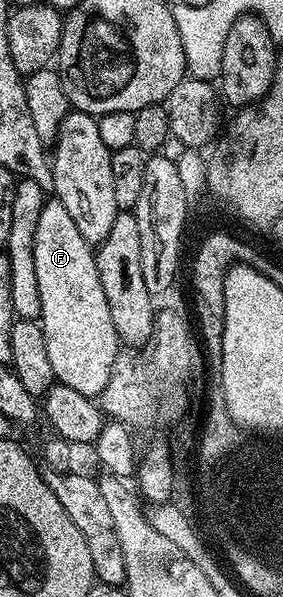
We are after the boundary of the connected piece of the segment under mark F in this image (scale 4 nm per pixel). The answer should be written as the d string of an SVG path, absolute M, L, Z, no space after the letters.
M55 197L46 198L43 213L39 213L39 225L35 225L33 252L35 281L39 281L41 302L39 322L47 341L47 357L51 360L54 380L85 396L97 397L108 385L111 367L119 352L119 340L104 297L103 285L99 281L94 244L88 243L83 233L79 233L79 228L75 226L75 221L71 221L67 209Z

